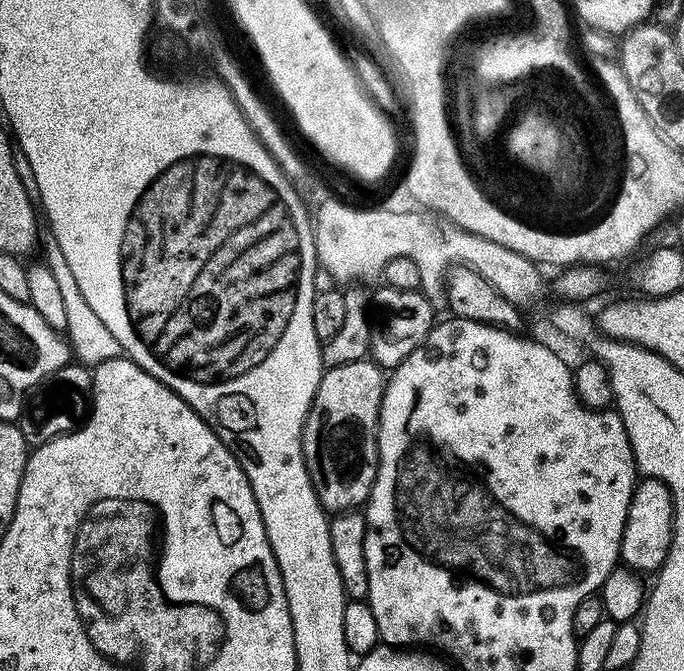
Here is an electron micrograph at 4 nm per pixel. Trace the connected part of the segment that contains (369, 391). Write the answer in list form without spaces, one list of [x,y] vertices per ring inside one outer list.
[[[371,358],[346,362],[346,366],[334,366],[321,375],[300,437],[310,482],[318,502],[329,514],[350,512],[368,503],[368,495],[372,493],[372,484],[376,481],[376,429],[380,427],[380,403],[385,383],[385,369]]]

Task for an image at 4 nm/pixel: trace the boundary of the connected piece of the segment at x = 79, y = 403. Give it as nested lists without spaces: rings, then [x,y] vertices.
[[[69,362],[54,370],[28,393],[20,411],[18,427],[24,440],[32,448],[41,448],[59,436],[77,432],[92,415],[93,373],[79,362]]]

